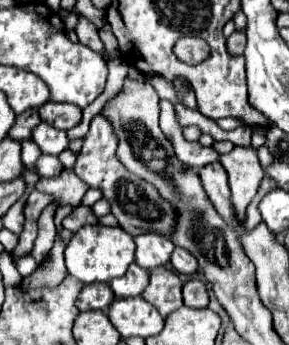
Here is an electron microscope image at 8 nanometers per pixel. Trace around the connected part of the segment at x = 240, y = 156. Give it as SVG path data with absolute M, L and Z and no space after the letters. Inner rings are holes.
M234 146L232 152L220 156L220 164L228 172L230 190L232 190L232 202L240 218L246 214L246 206L256 196L256 190L260 186L260 180L264 178L264 170L258 162L256 148L248 146Z

